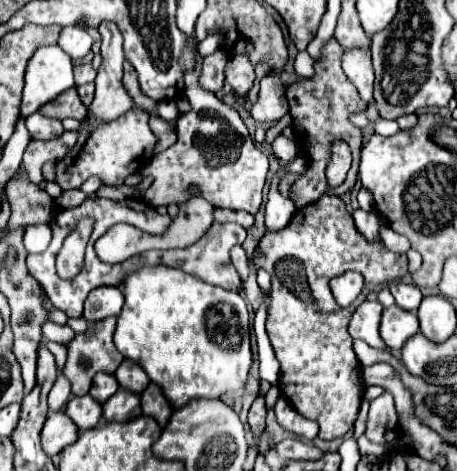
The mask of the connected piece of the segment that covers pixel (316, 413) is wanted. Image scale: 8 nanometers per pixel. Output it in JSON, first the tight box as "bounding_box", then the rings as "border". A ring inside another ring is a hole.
{"bounding_box":[256,195,408,439],"border":[[[322,195],[316,203],[298,209],[290,223],[274,233],[266,233],[260,241],[262,257],[256,259],[258,267],[264,267],[272,275],[272,293],[270,309],[266,319],[266,331],[280,361],[280,391],[292,403],[292,407],[320,423],[320,439],[336,439],[350,431],[356,421],[358,407],[364,393],[364,383],[360,379],[358,359],[352,349],[352,337],[348,333],[348,321],[352,315],[350,307],[340,307],[330,291],[330,279],[342,275],[346,269],[358,271],[364,277],[364,287],[354,301],[356,305],[366,299],[366,295],[380,283],[390,283],[402,279],[408,273],[408,259],[404,253],[394,253],[384,247],[382,241],[366,241],[356,225],[352,215],[346,211],[344,201],[334,195]]]}

